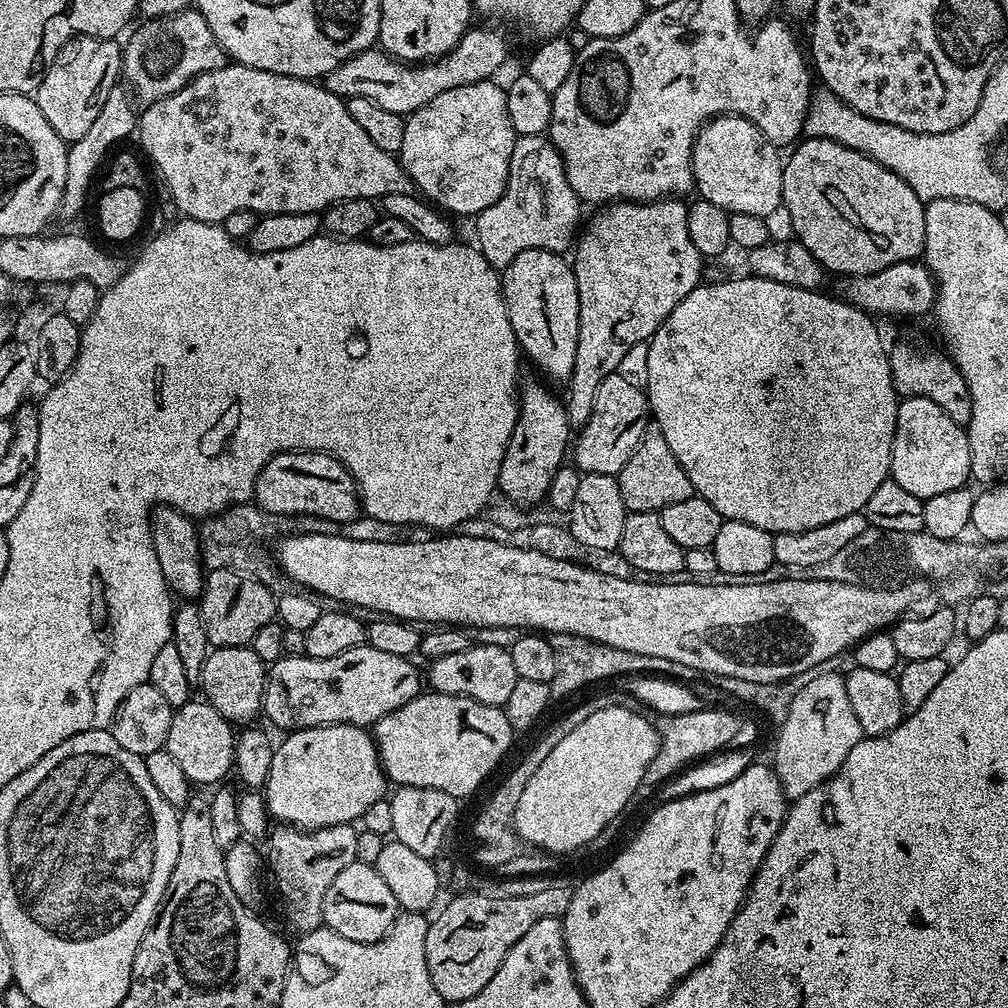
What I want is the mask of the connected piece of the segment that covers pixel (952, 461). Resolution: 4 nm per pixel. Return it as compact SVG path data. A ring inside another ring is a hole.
M903 397L898 403L890 466L891 480L922 501L934 498L934 494L946 494L965 487L972 474L965 425L954 422L954 418L950 418L942 406L930 402L930 398Z

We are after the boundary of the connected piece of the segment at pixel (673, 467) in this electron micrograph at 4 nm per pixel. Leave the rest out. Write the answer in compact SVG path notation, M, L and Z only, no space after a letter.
M655 426L645 432L634 454L630 454L630 462L622 466L618 479L622 502L628 512L661 512L666 506L686 502L686 498L694 495L690 478L686 478L686 470L682 470L670 446L666 446L666 438L662 438L659 428Z

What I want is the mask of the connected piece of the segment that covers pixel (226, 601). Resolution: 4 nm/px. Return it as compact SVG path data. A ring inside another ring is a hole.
M232 568L209 571L204 578L204 591L198 597L202 626L206 626L206 638L212 648L251 645L254 634L262 626L277 619L277 597L255 576L246 576Z

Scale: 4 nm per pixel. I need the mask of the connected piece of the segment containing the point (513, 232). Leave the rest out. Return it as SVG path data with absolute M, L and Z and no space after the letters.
M547 135L517 136L514 142L514 154L510 154L510 170L506 178L506 190L494 206L486 206L474 218L476 224L476 240L480 252L490 262L490 266L503 270L522 254L522 250L546 250L547 252L567 253L573 247L574 235L577 233L576 219L580 216L580 201L566 178L566 170L558 150Z

